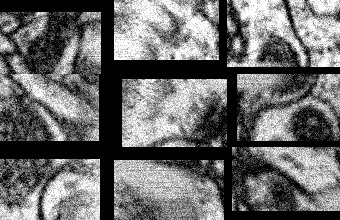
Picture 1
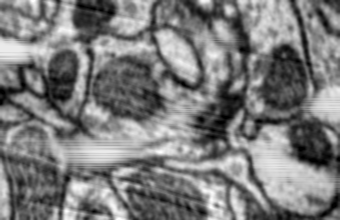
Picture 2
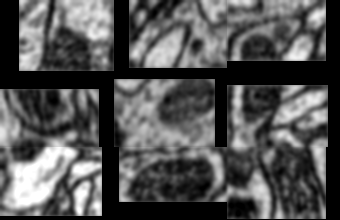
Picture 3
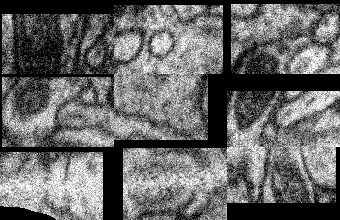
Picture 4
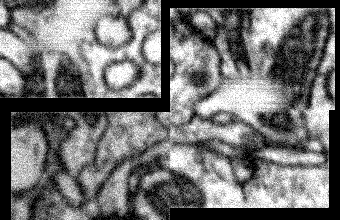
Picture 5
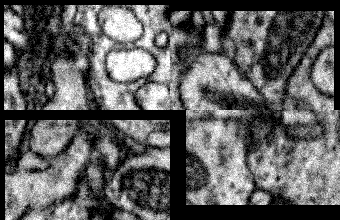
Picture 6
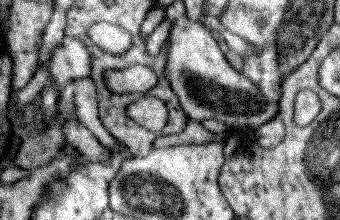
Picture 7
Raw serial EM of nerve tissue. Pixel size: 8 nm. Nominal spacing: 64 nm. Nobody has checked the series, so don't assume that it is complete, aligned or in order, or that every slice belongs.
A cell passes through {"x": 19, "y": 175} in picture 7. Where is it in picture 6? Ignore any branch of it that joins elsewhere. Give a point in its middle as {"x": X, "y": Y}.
{"x": 30, "y": 161}

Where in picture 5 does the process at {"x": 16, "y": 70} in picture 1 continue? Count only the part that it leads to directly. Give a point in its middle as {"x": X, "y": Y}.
{"x": 19, "y": 55}

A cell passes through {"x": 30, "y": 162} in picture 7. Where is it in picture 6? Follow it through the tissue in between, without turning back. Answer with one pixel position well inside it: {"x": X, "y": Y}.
{"x": 53, "y": 132}

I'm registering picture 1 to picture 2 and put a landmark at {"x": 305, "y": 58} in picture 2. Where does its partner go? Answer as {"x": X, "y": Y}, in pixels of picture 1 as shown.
{"x": 295, "y": 38}

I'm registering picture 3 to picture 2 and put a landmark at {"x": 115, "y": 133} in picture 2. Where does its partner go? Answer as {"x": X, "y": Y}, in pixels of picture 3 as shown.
{"x": 199, "y": 142}

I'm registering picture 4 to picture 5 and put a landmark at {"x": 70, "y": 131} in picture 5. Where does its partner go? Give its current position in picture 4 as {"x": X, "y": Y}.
{"x": 265, "y": 133}

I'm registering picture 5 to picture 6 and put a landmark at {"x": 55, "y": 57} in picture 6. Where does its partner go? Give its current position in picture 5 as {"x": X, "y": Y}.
{"x": 51, "y": 70}

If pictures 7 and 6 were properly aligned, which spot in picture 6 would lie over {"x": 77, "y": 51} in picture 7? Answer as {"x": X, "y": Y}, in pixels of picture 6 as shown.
{"x": 88, "y": 36}

